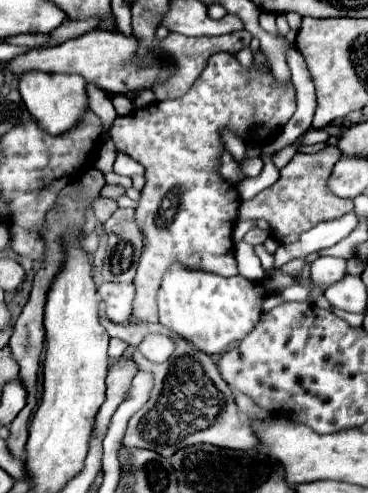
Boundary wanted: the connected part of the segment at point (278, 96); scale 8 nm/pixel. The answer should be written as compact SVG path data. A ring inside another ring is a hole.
M261 49L253 53L253 65L243 67L233 53L215 53L207 63L207 69L201 73L199 81L195 81L193 89L171 101L157 101L149 107L137 109L127 117L117 117L111 127L111 139L115 149L133 157L145 167L145 187L141 191L139 207L137 207L137 223L143 229L144 245L141 261L137 266L135 287L137 297L133 301L133 315L141 321L157 321L155 297L159 289L159 281L165 269L179 261L183 265L191 265L195 269L207 269L211 273L219 273L223 277L237 275L235 261L235 243L233 243L233 223L237 223L241 197L235 185L227 183L219 173L219 157L225 153L225 143L221 139L221 129L229 129L233 135L243 139L245 143L255 141L255 145L265 145L273 141L283 125L295 113L295 87L293 83L279 83L273 73L267 57Z

